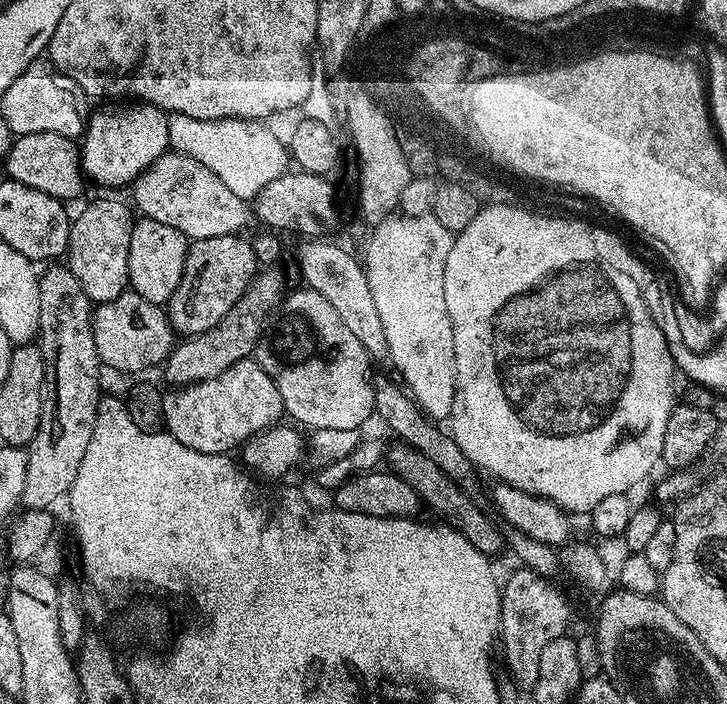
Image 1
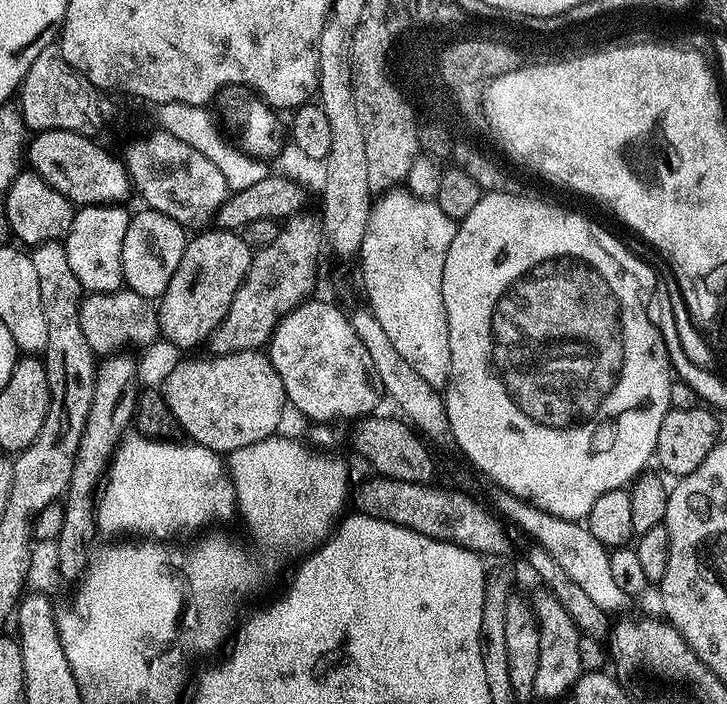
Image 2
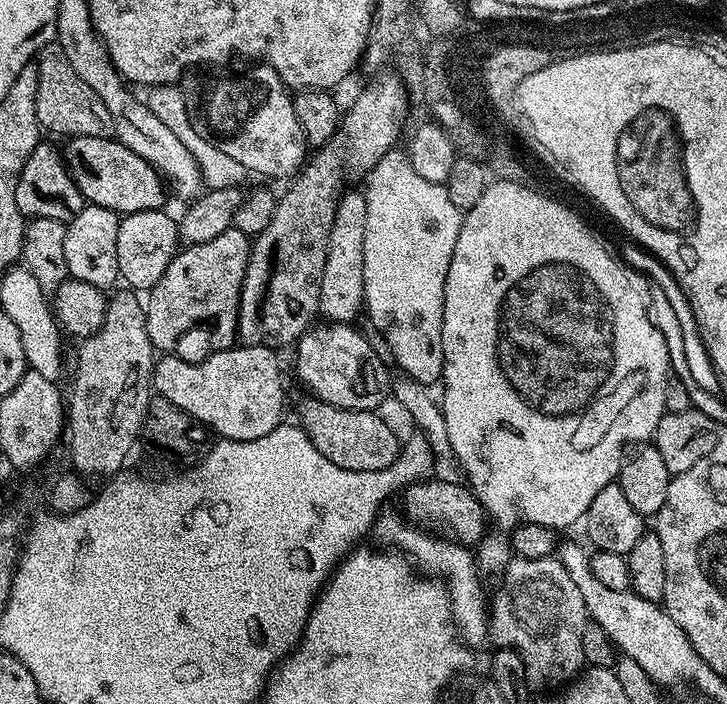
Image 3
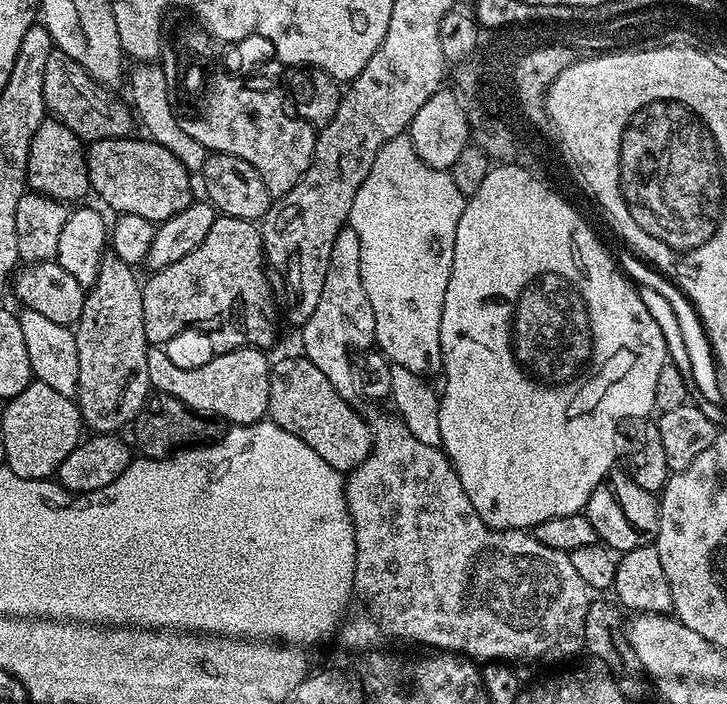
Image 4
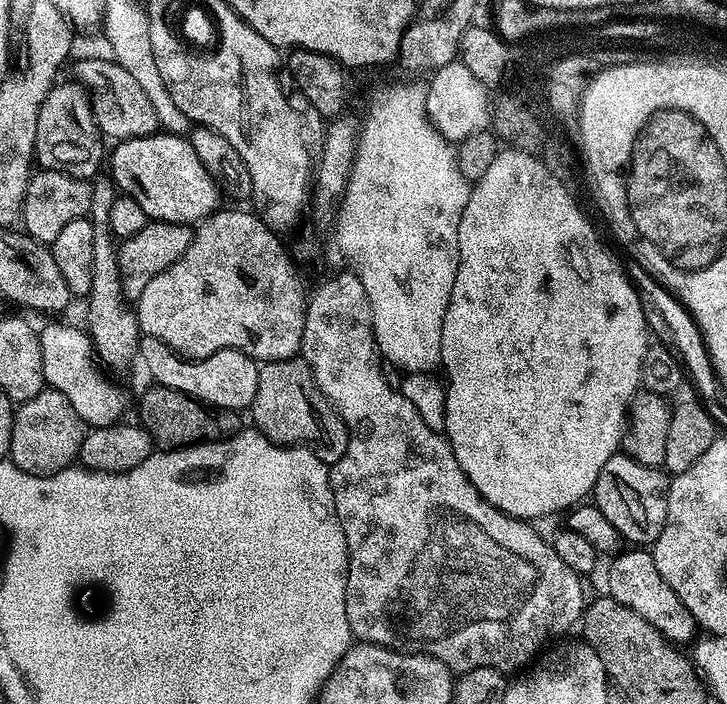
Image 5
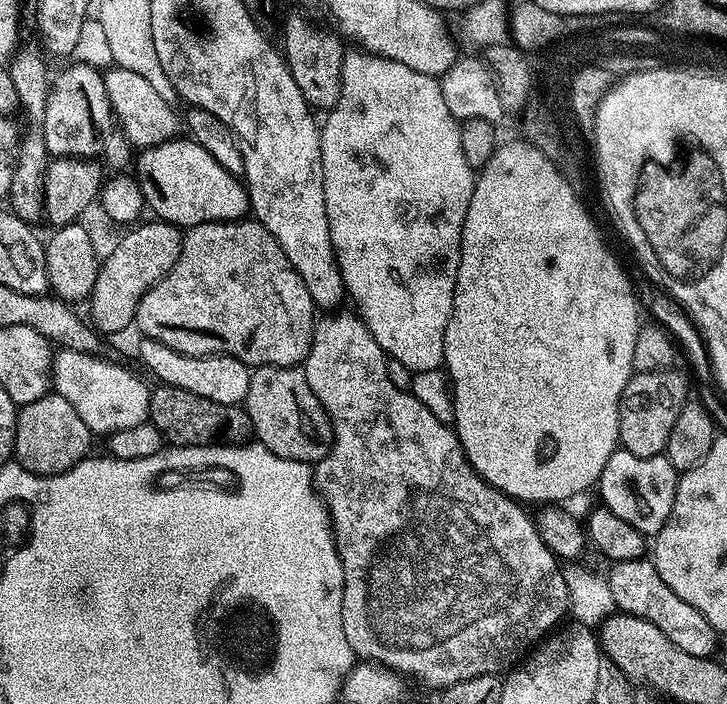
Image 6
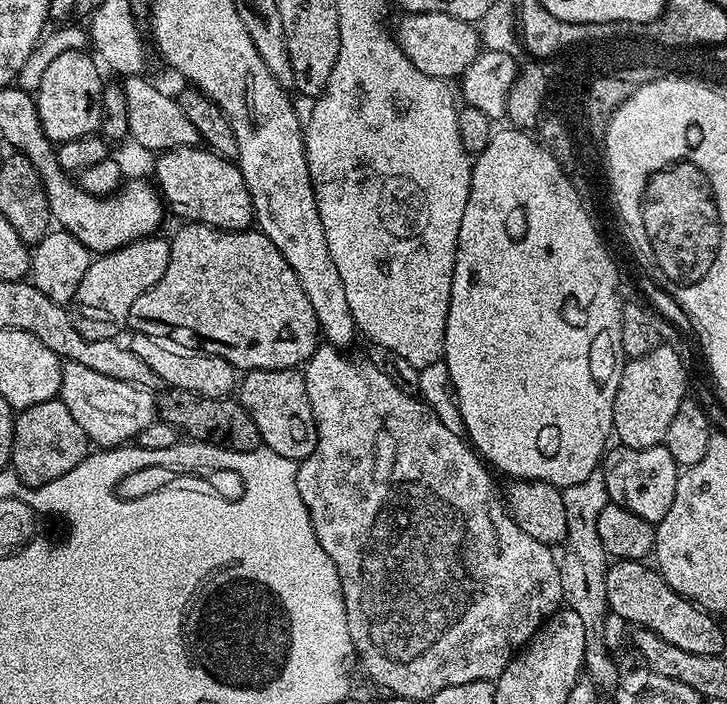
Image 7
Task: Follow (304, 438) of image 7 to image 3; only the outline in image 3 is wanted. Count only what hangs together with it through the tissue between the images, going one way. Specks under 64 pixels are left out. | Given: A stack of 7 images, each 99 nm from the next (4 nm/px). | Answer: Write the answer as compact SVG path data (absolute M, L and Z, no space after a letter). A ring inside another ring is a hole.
M315 398L307 399L300 404L299 427L304 429L304 433L308 435L310 442L318 450L318 454L330 458L330 462L334 462L334 466L342 466L342 470L370 470L371 472L377 472L396 463L402 452L402 440L401 437L396 437L395 430L382 417L376 416L380 414L375 411L359 412L349 408L339 408Z

